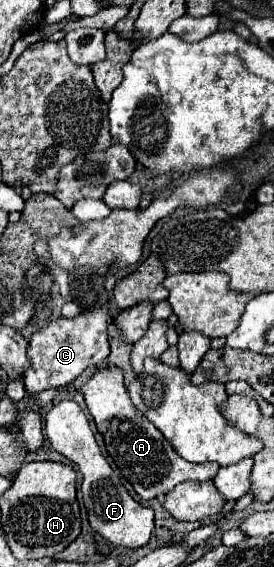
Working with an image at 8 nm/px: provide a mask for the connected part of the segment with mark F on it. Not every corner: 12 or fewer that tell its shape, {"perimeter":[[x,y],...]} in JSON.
{"perimeter":[[74,400],[44,430],[82,472],[90,526],[116,546],[144,546],[154,510],[140,506],[102,456]]}

